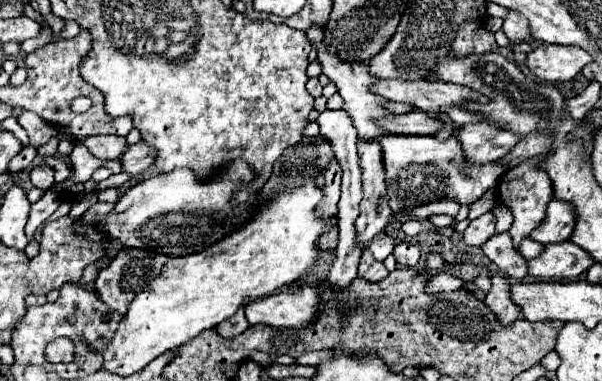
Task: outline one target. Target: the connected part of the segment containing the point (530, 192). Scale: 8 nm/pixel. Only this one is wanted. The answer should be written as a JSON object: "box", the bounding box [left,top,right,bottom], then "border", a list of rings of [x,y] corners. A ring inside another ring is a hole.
{"box":[498,159,552,247],"border":[[[530,159],[526,163],[520,163],[518,167],[506,171],[506,175],[502,177],[498,191],[500,191],[500,201],[512,211],[514,215],[514,223],[510,227],[510,235],[514,239],[514,245],[518,247],[522,237],[528,237],[544,219],[546,215],[546,205],[552,201],[552,183],[548,179],[548,175],[536,167],[538,159]]]}

